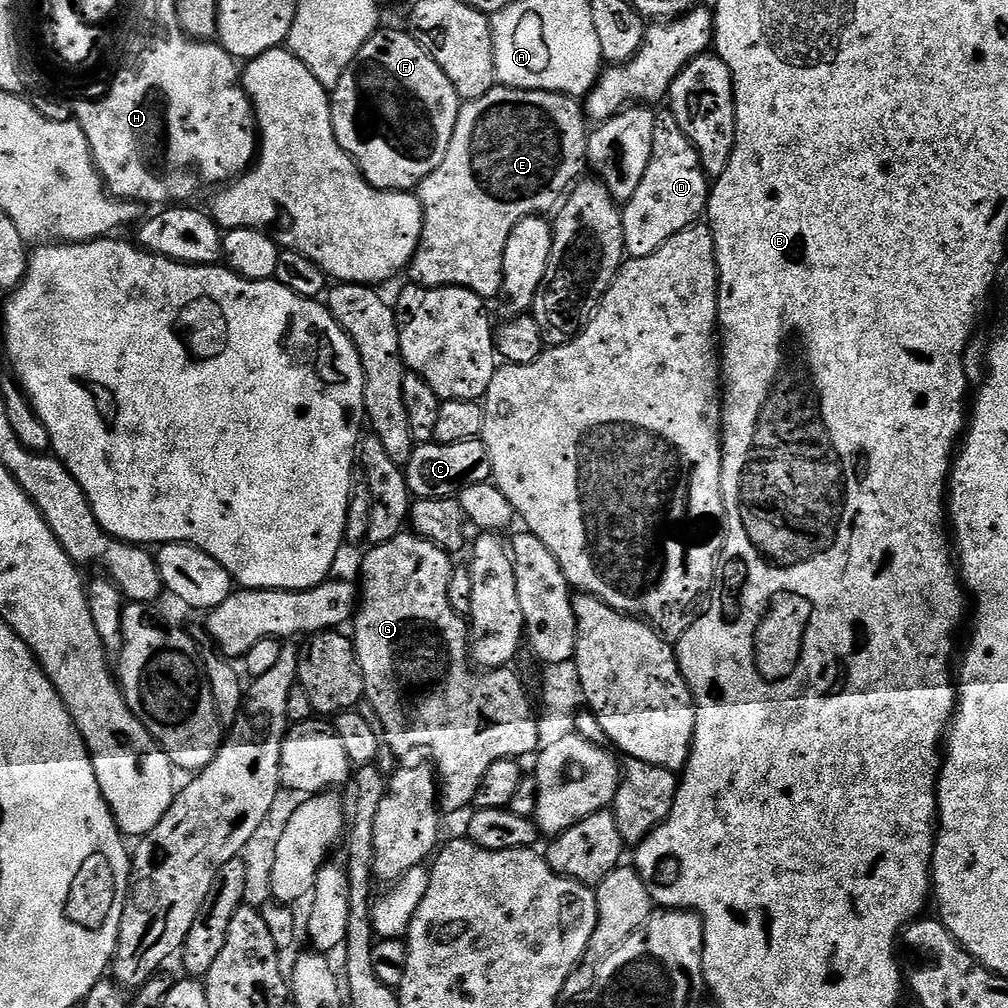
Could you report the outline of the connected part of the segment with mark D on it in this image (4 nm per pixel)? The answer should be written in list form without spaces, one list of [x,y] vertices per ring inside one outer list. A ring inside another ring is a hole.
[[[661,111],[654,122],[654,154],[650,154],[650,166],[646,166],[646,174],[638,185],[638,190],[634,190],[634,198],[630,198],[622,208],[625,253],[633,260],[646,258],[679,232],[691,228],[705,215],[709,191],[710,177],[704,173],[698,150],[694,150],[690,138],[682,134],[682,126],[678,126],[671,111]]]

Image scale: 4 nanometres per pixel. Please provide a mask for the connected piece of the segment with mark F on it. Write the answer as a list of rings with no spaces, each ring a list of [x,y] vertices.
[[[379,29],[358,50],[354,62],[342,74],[336,88],[331,89],[332,125],[334,134],[349,156],[356,162],[364,181],[381,192],[402,192],[415,189],[446,158],[454,126],[462,103],[454,82],[442,74],[442,66],[413,38],[410,32]]]

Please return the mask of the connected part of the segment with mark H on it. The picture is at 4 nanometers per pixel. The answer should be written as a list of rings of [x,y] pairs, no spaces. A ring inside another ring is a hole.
[[[181,35],[179,39],[180,42],[160,42],[160,56],[152,56],[152,52],[148,52],[148,56],[144,56],[144,60],[140,60],[140,64],[136,64],[136,80],[120,80],[120,84],[116,84],[116,88],[108,84],[106,90],[112,93],[112,96],[116,96],[116,100],[107,100],[104,95],[101,95],[96,100],[80,100],[74,104],[74,119],[82,126],[86,138],[90,142],[92,157],[104,180],[104,187],[117,200],[135,200],[144,206],[147,204],[180,206],[185,202],[195,201],[192,199],[202,195],[207,188],[216,190],[235,180],[237,176],[252,167],[258,155],[256,113],[252,111],[252,103],[248,101],[248,95],[244,93],[242,72],[238,67],[236,57],[231,56],[219,42],[192,40],[185,35]],[[144,64],[148,64],[148,68],[152,68],[152,64],[156,64],[156,68],[152,68],[152,72],[148,72],[148,68],[144,68]]]

